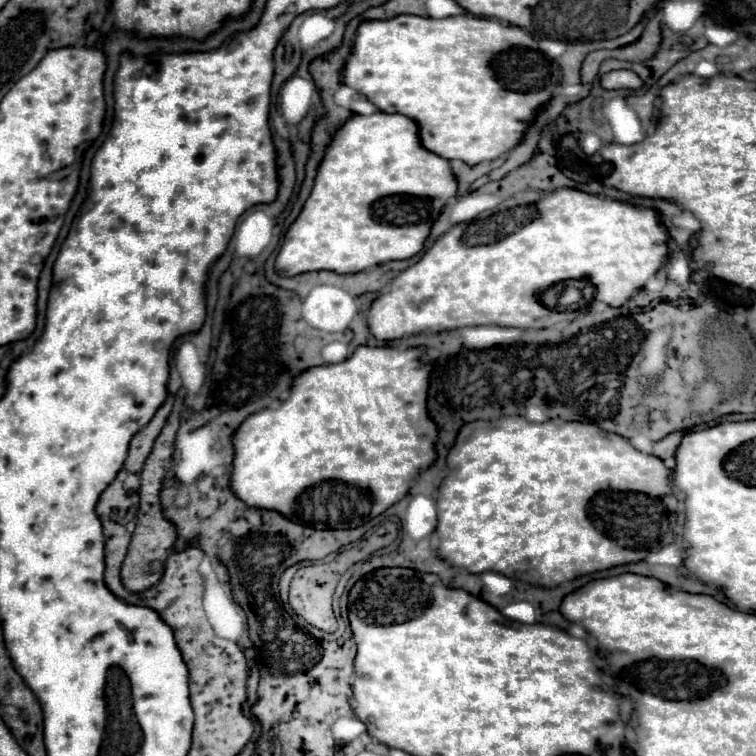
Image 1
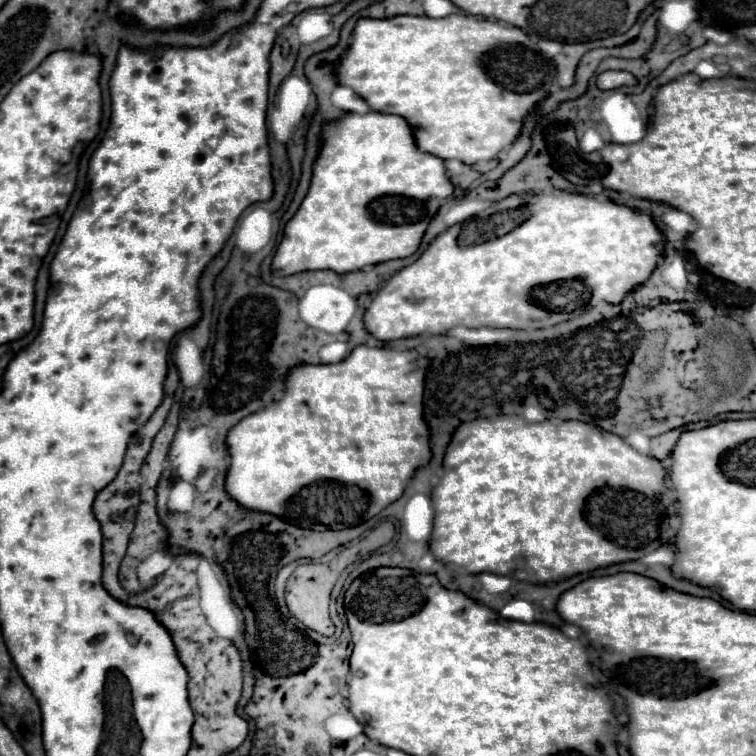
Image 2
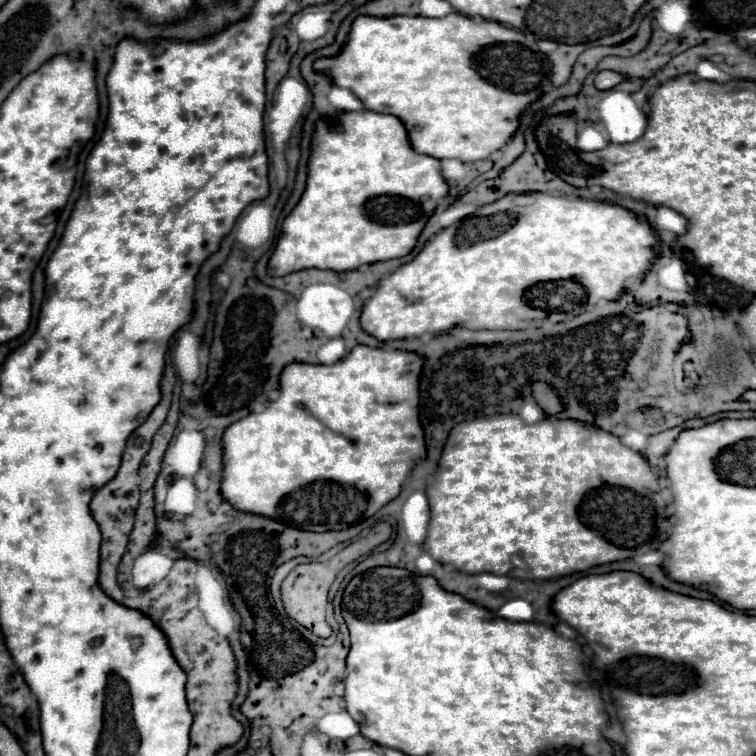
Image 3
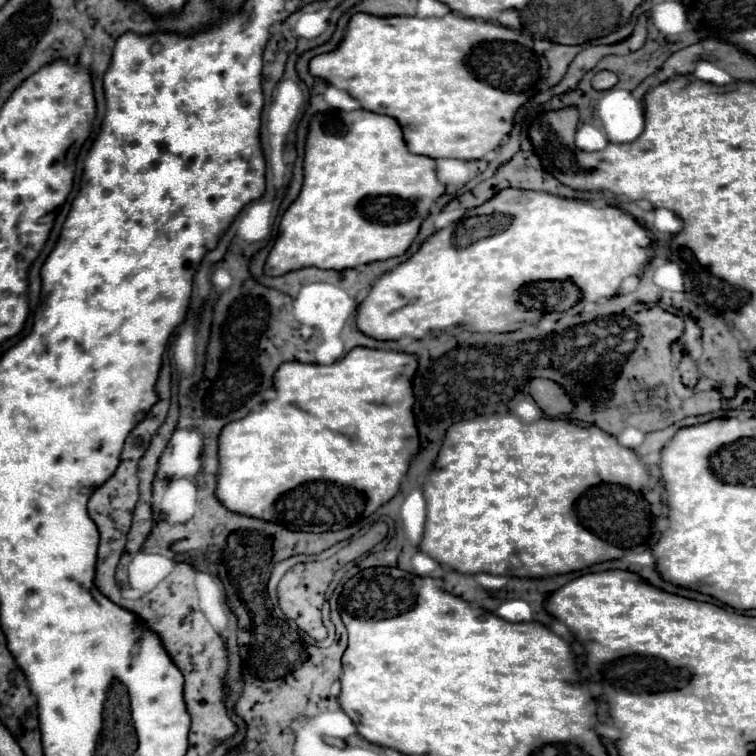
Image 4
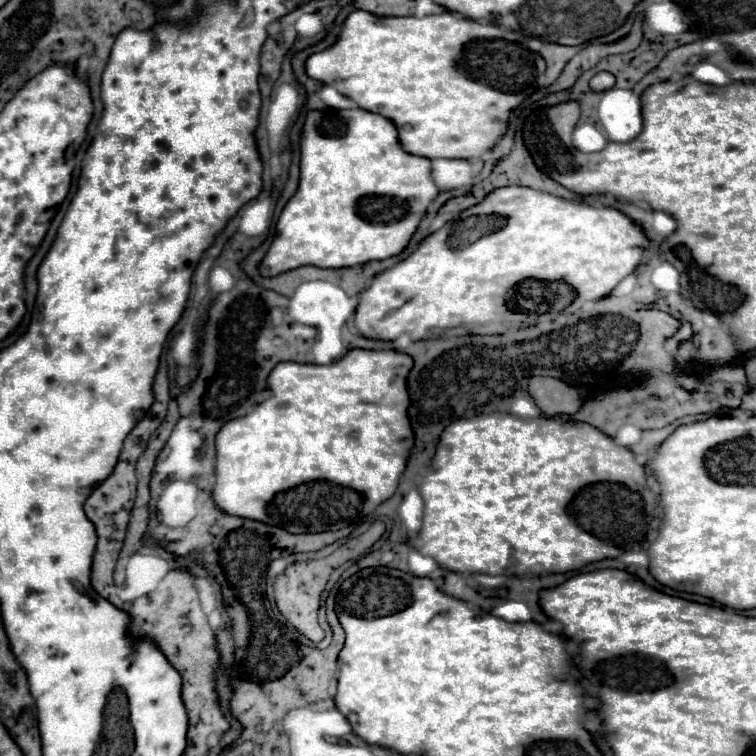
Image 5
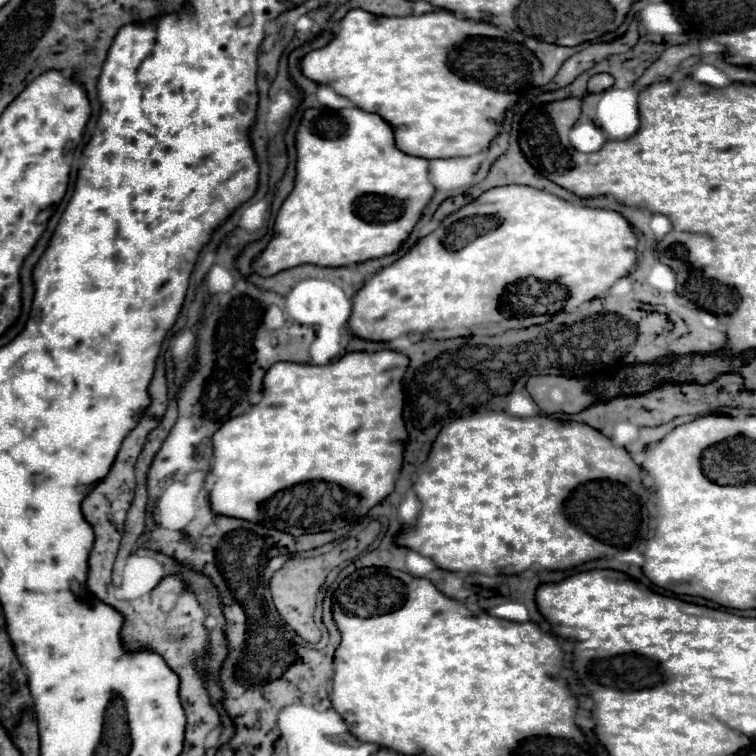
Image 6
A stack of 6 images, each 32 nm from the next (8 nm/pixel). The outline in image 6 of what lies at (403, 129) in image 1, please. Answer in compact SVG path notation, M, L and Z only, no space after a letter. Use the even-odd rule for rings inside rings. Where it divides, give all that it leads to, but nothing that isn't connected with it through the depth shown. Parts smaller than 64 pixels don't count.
M308 108L302 112L302 120L300 126L296 128L294 134L296 140L296 180L294 180L294 188L292 192L286 196L286 200L282 202L276 222L274 222L274 234L268 242L268 246L254 258L252 262L252 270L260 276L274 276L282 270L300 266L300 264L316 264L316 266L350 266L350 264L358 264L370 258L380 258L386 254L392 254L400 248L400 244L408 238L408 234L412 232L414 224L418 222L418 218L422 216L422 208L430 202L432 194L434 194L434 186L430 184L430 180L426 178L426 170L428 170L428 160L424 158L414 158L408 156L404 152L400 152L394 146L394 130L388 122L384 122L378 114L370 114L364 112L360 108L342 108L342 110L324 110L324 108Z

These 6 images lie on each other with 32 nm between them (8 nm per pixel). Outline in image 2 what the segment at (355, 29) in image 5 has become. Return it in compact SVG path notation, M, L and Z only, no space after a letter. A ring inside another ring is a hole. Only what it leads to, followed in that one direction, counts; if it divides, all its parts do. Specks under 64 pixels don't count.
M450 14L446 18L360 18L354 26L352 42L334 68L334 74L338 76L340 86L352 88L372 110L406 118L418 150L434 154L442 160L456 158L464 164L490 160L500 150L510 146L518 136L528 110L546 98L548 88L556 80L554 64L538 52L526 32L470 14ZM480 30L500 30L502 34L494 34L494 42L486 42L486 34L480 34Z

